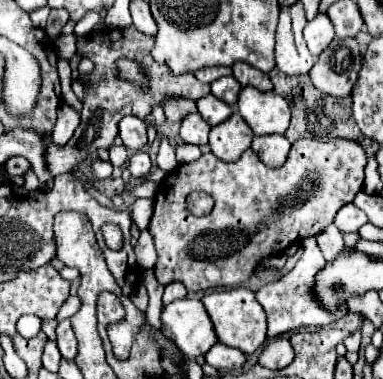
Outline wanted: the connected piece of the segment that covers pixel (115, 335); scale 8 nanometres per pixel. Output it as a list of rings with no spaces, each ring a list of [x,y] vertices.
[[[127,297],[127,303],[123,305],[127,309],[127,319],[123,323],[111,324],[108,327],[109,340],[118,359],[127,359],[129,349],[145,321],[145,313],[141,313],[129,297]]]

